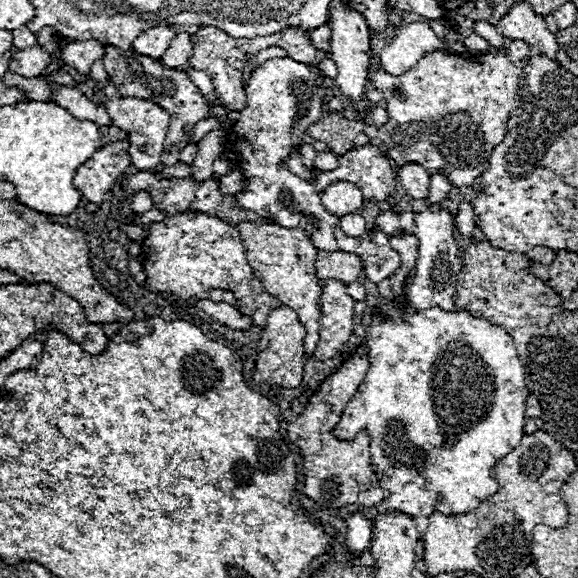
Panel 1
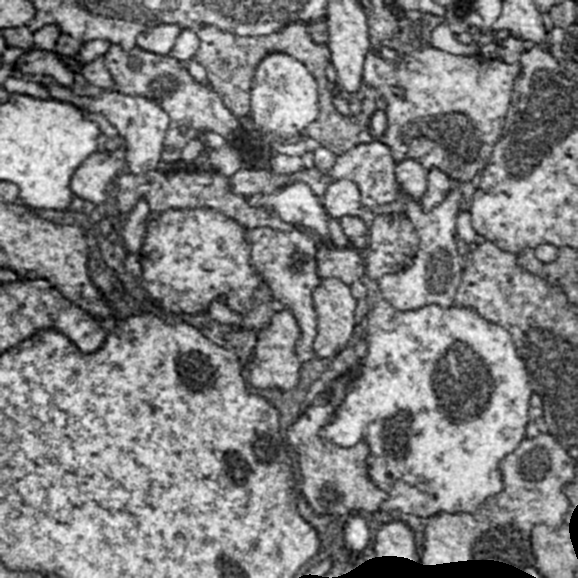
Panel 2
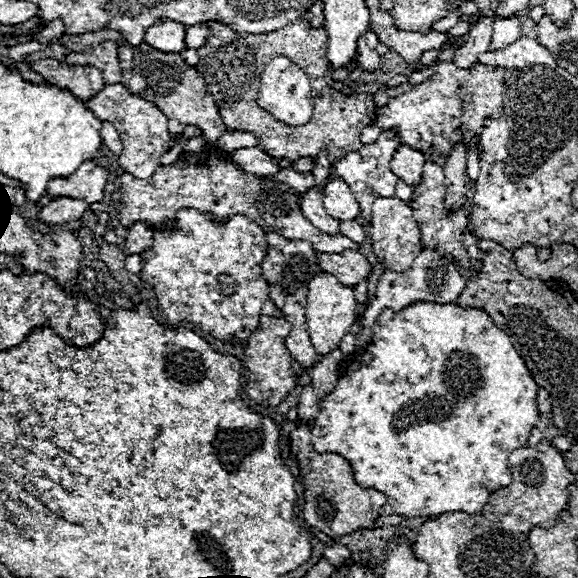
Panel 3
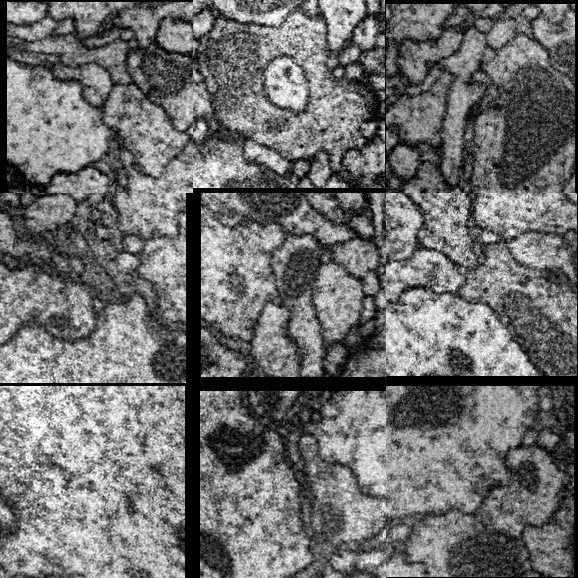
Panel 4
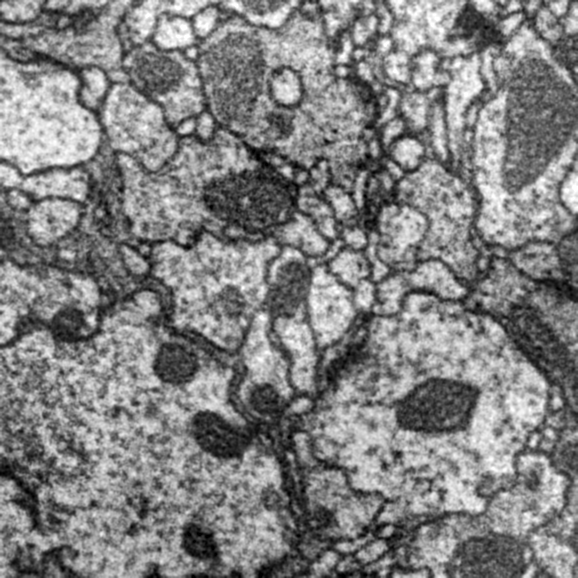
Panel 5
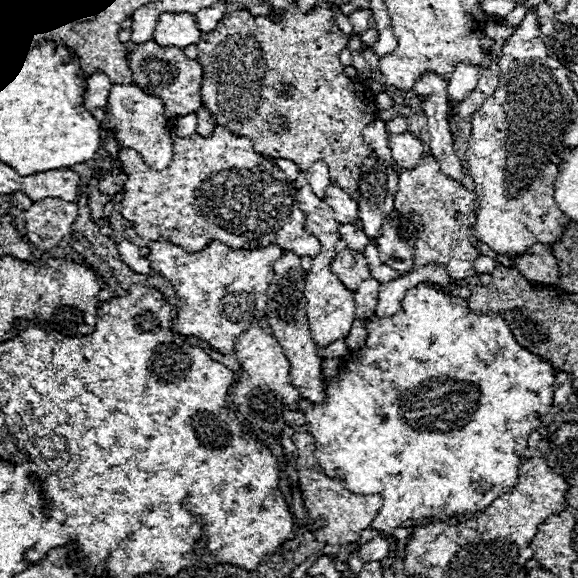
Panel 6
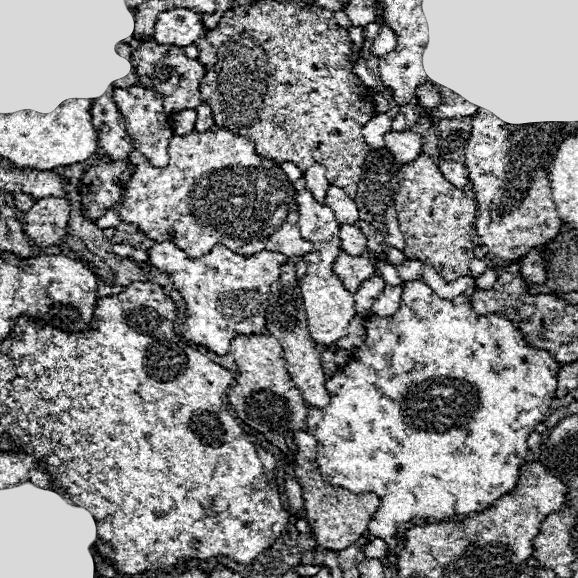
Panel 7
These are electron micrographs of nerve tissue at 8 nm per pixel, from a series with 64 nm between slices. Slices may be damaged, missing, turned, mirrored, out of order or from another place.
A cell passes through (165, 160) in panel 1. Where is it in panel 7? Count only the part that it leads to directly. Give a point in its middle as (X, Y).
(167, 69)

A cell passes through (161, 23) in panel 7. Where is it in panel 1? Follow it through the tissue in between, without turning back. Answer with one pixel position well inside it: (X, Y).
(155, 43)

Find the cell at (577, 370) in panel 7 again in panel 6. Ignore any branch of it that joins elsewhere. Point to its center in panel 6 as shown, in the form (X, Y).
(564, 387)

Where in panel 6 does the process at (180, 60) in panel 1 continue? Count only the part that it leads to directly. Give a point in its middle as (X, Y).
(207, 19)

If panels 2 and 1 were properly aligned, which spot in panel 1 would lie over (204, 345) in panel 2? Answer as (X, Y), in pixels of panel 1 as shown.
(204, 345)

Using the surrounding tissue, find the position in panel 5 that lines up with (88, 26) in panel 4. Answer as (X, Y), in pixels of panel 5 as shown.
(81, 24)

